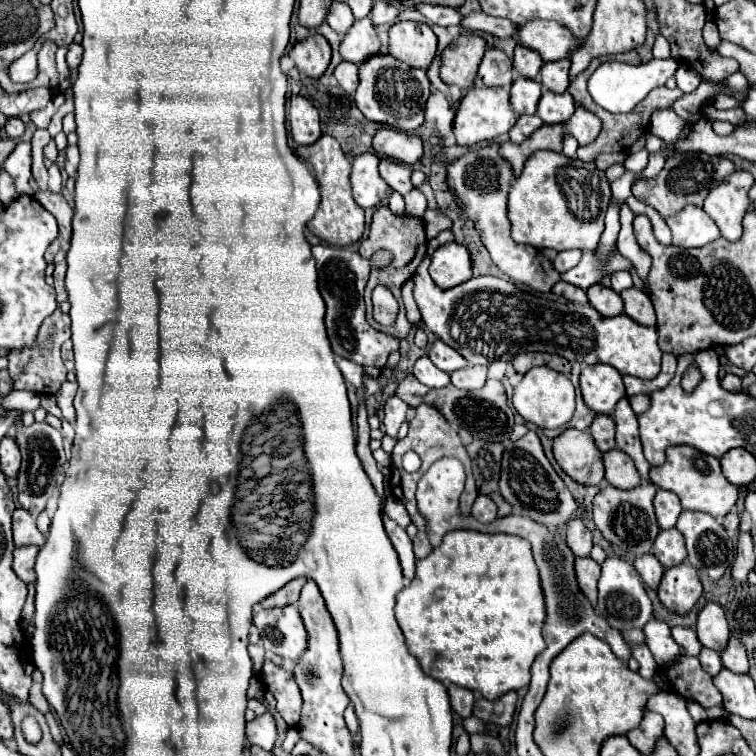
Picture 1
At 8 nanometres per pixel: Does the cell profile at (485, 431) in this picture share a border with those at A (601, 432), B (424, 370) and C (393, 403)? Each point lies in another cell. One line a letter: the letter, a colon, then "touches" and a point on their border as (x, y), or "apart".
A: apart
B: touches (428, 386)
C: touches (402, 399)

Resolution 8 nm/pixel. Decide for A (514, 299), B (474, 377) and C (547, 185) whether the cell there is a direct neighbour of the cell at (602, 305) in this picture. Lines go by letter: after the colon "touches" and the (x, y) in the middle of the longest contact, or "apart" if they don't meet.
A: touches (603, 314)
B: apart
C: apart

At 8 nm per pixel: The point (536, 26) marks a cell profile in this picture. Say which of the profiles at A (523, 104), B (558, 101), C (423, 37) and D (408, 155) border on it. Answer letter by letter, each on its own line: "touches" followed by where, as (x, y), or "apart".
A: apart
B: apart
C: apart
D: apart

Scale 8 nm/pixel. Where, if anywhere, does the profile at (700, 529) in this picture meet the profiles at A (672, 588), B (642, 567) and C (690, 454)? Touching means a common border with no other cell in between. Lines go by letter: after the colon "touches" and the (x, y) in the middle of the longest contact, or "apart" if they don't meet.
A: touches (691, 565)
B: apart
C: touches (703, 512)

